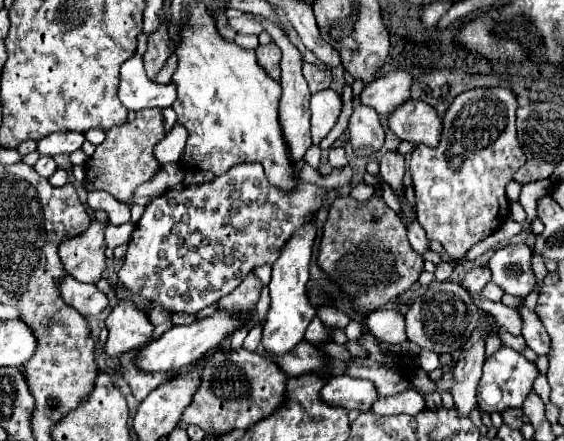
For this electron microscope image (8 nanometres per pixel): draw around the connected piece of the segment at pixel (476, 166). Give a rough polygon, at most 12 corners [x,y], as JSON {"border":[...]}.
{"border":[[510,89],[464,91],[410,155],[418,223],[452,259],[510,217],[526,159]]}

